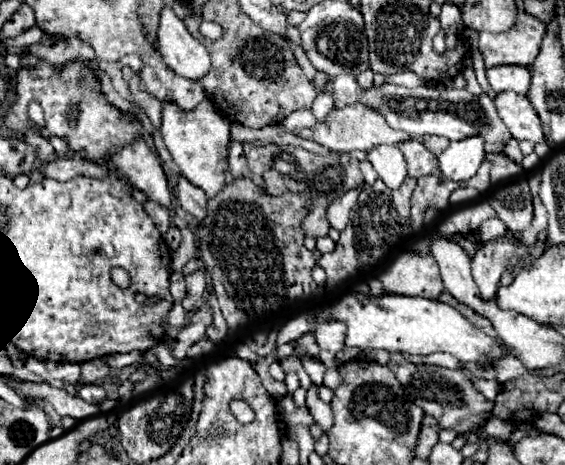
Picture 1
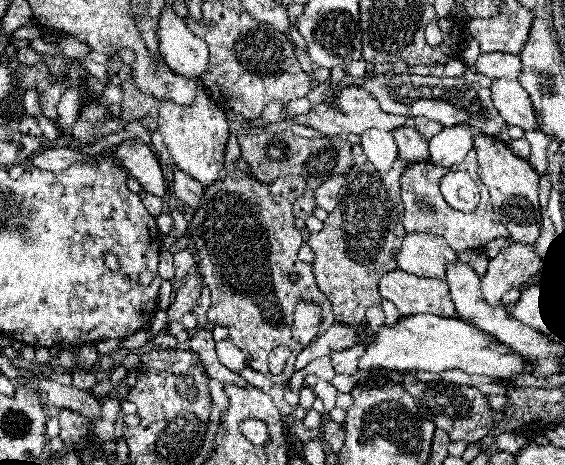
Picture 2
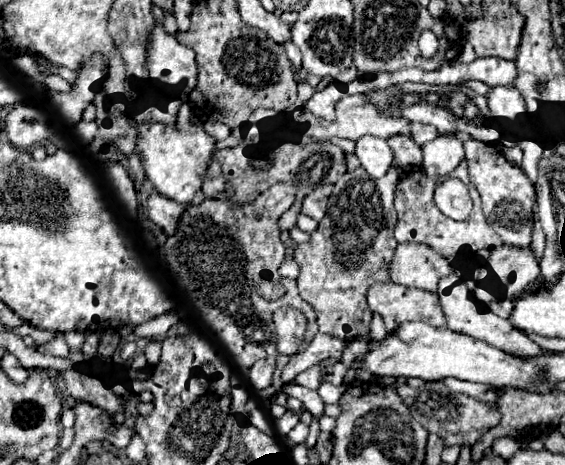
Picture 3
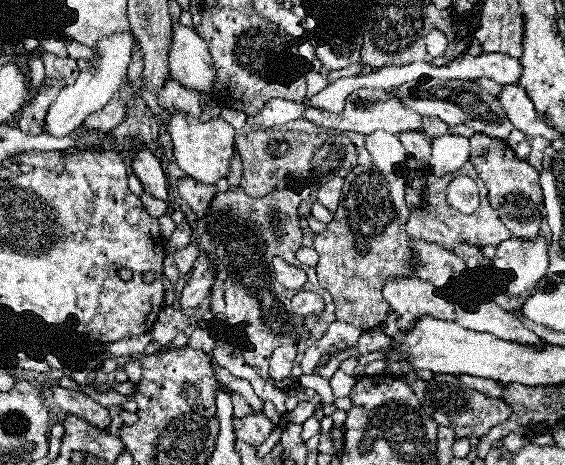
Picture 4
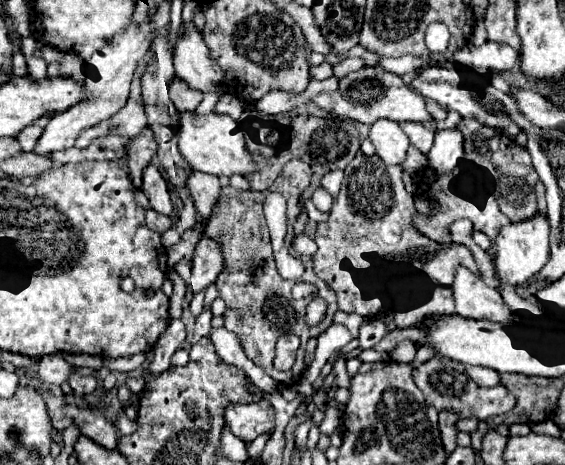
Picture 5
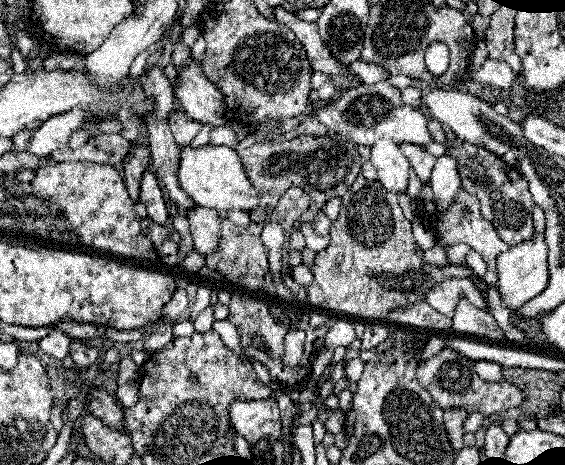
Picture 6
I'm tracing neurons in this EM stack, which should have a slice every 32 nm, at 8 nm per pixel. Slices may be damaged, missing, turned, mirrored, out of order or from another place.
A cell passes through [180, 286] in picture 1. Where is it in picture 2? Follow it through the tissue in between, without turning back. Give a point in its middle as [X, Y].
[166, 270]

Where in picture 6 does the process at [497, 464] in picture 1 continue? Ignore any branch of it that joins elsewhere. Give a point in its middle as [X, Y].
[495, 443]

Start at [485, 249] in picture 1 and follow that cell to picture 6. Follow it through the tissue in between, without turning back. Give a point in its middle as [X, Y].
[523, 272]

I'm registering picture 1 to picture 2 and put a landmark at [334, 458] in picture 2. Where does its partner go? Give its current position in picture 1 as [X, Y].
[324, 441]

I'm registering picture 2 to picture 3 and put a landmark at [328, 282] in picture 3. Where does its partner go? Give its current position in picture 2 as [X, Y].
[344, 270]

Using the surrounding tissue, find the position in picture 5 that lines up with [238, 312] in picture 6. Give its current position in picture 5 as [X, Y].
[233, 319]

